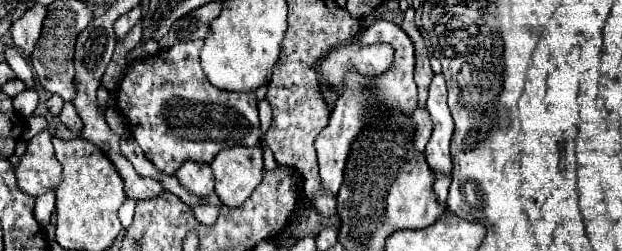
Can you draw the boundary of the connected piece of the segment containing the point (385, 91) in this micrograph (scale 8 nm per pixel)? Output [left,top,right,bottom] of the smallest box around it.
[315,19,417,193]

